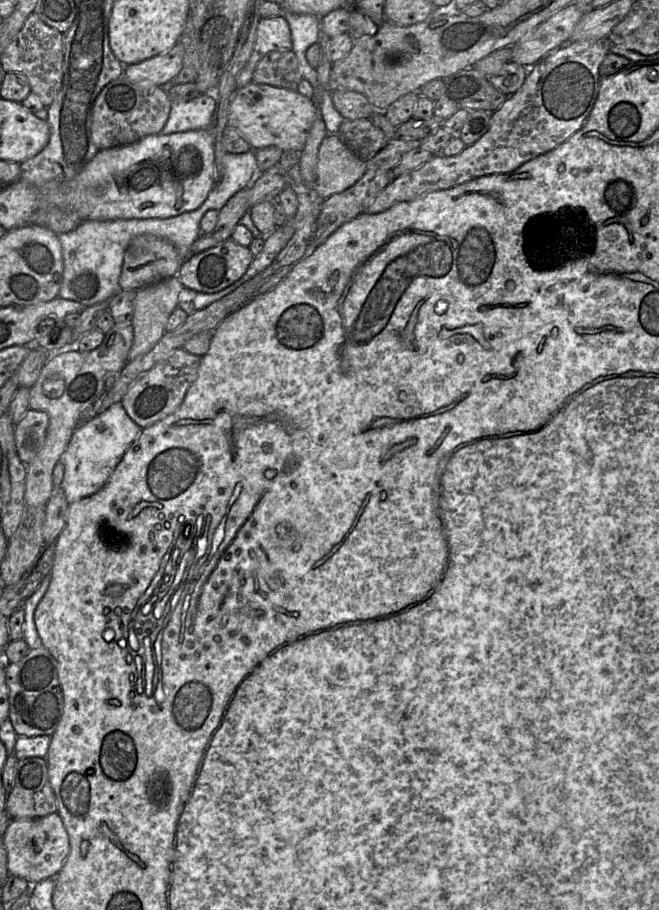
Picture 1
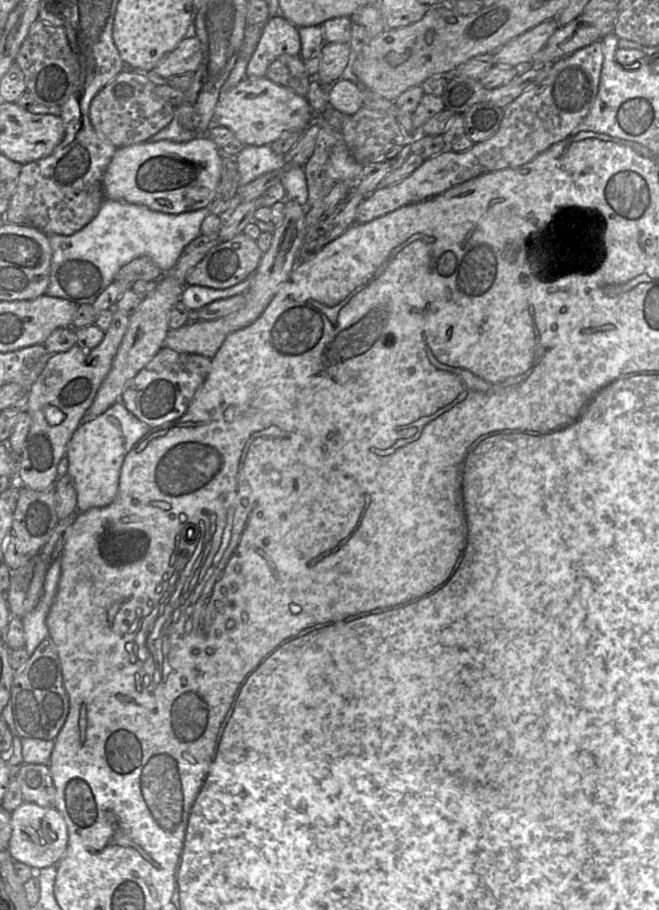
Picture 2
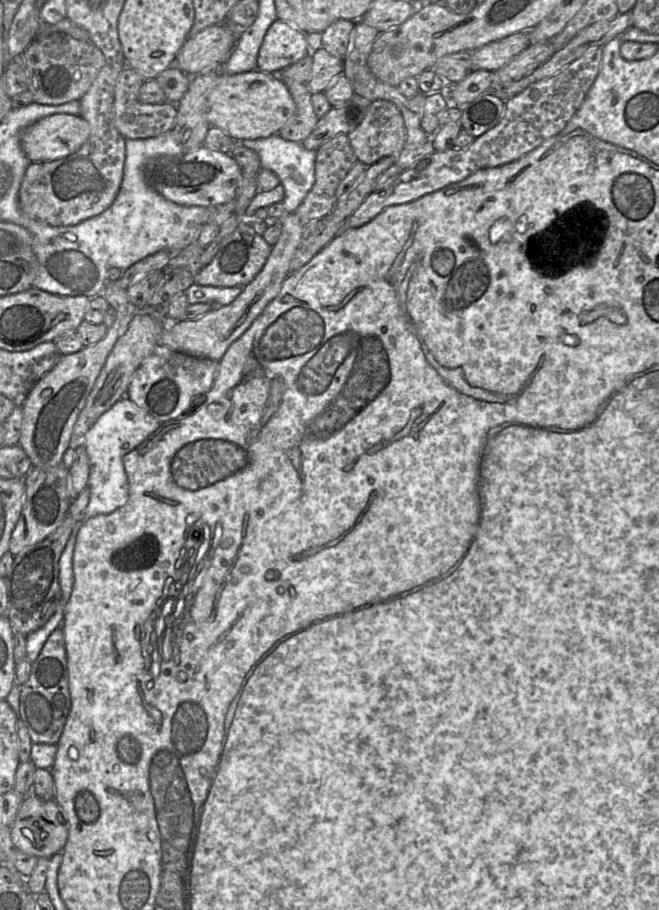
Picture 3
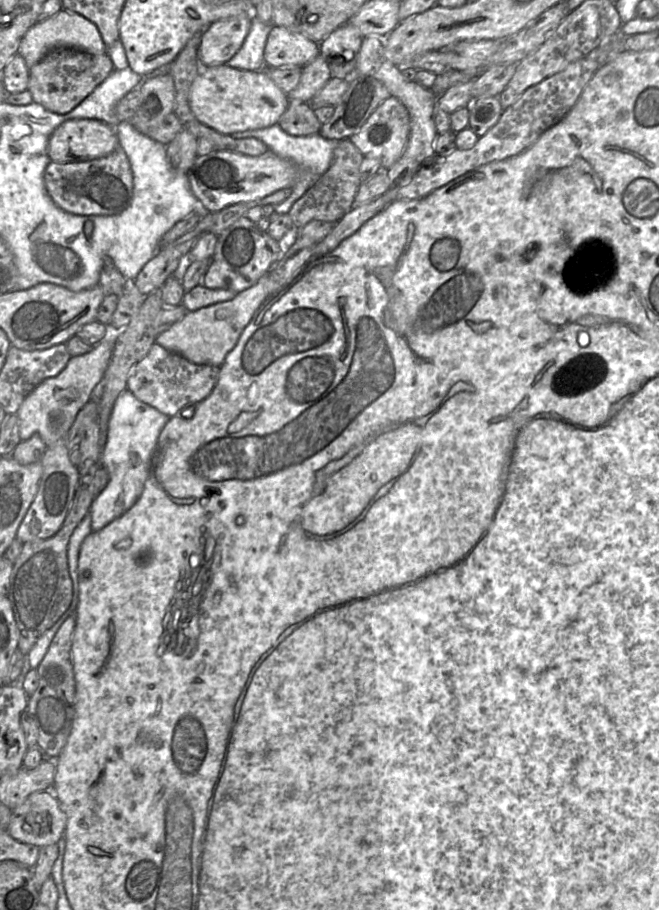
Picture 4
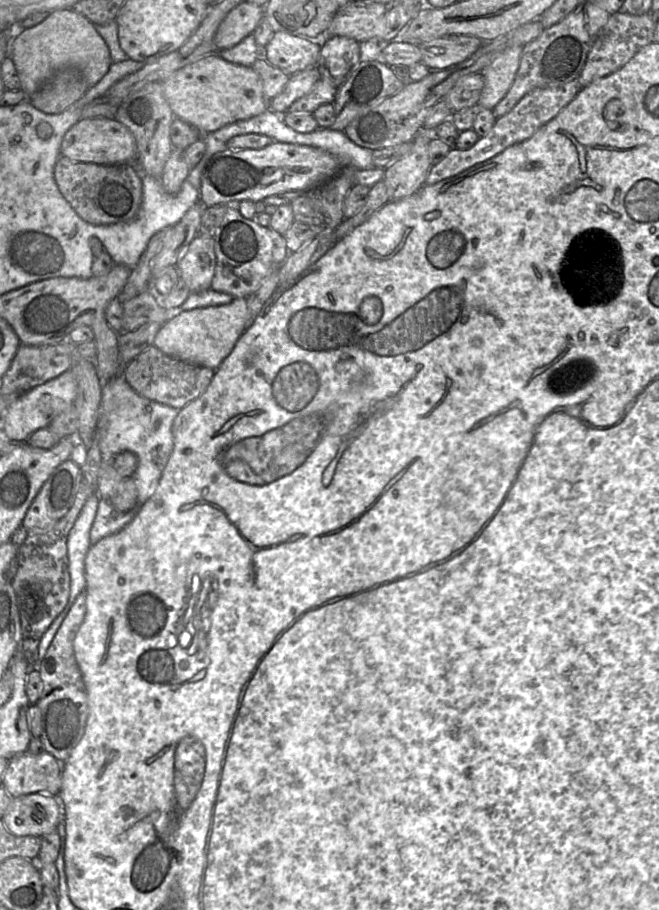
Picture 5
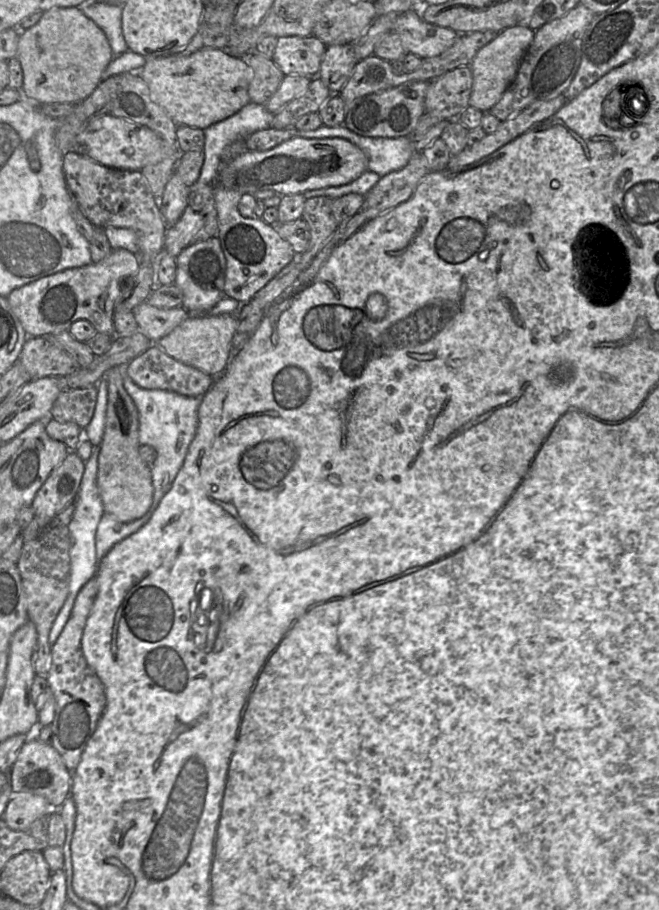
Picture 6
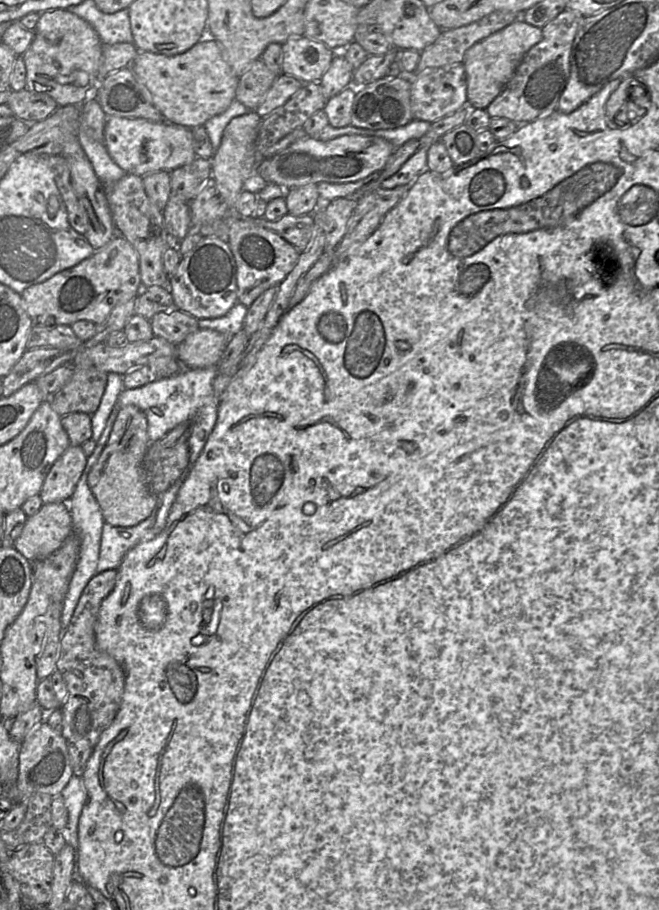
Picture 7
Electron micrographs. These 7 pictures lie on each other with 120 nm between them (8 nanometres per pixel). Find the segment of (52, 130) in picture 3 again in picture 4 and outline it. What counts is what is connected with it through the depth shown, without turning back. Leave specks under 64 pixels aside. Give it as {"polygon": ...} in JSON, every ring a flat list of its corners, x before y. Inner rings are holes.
{"polygon":[[70,119,52,132,47,153,52,162,82,162,104,157,118,145,112,126,94,119]]}

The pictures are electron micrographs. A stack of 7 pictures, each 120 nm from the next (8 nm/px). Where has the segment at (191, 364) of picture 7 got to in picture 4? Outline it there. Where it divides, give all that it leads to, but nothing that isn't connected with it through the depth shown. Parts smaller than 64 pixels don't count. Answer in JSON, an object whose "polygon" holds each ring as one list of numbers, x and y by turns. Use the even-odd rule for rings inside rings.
{"polygon":[[268,272,255,285,237,293,232,300,188,312,181,320,159,334,155,342,192,363,220,367,227,354,237,344,241,333,249,324,255,312,269,296,270,276]]}

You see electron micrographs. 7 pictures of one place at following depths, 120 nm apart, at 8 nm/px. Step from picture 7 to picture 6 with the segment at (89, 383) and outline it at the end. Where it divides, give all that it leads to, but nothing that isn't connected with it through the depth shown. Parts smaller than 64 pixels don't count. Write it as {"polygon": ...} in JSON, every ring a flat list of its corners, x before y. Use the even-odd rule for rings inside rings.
{"polygon":[[96,385,62,390,51,408,51,417,59,422,74,422,82,429,90,423,97,401]]}

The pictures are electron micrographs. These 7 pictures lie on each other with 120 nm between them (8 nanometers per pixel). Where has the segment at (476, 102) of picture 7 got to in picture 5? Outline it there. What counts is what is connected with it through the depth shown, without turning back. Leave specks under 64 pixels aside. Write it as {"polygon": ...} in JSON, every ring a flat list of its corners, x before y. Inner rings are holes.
{"polygon":[[512,46,499,52,481,74,485,84,478,108,493,110,512,86,519,69,523,46]]}

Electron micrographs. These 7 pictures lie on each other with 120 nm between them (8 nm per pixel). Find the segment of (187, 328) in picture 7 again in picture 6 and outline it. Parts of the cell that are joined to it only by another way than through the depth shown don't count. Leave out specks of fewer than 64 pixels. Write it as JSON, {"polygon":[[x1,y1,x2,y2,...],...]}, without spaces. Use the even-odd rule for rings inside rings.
{"polygon":[[146,301,137,305,132,313,139,326,139,331,155,344,189,318,189,312,183,306,159,309]]}

